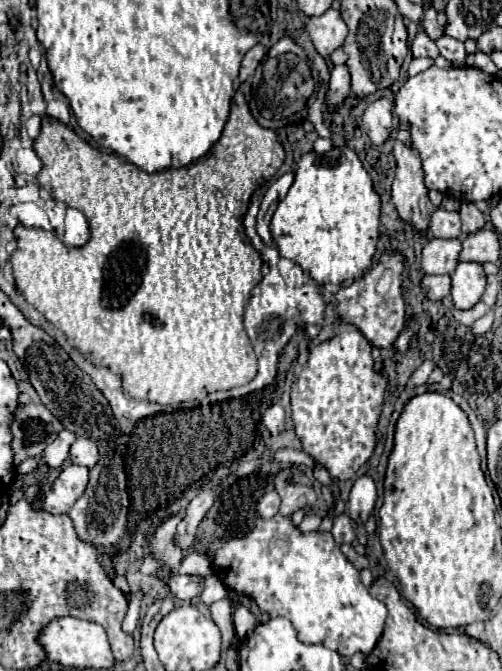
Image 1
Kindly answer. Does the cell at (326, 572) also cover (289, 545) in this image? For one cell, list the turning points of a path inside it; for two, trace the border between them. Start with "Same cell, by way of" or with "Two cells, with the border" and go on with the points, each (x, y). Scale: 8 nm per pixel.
Same cell, by way of (315, 560)

